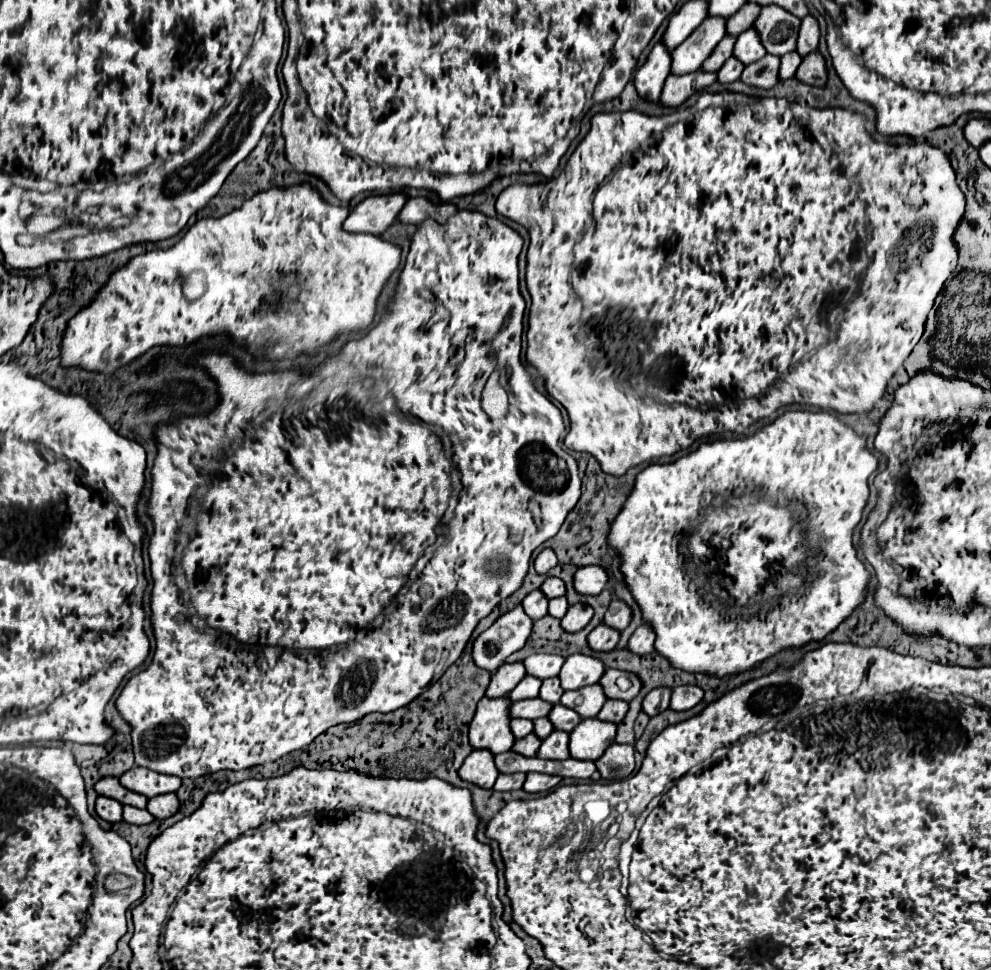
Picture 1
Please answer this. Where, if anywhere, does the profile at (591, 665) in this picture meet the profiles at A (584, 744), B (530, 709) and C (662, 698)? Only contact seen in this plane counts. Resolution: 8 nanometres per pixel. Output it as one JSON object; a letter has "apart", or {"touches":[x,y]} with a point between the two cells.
{"A":"apart","B":"apart","C":"apart"}

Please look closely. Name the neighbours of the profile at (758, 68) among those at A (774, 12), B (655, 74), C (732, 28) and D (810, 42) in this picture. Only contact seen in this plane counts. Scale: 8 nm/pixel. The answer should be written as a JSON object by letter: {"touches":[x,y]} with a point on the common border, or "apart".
{"A":{"touches":[773,55]},"B":"apart","C":"apart","D":"apart"}

